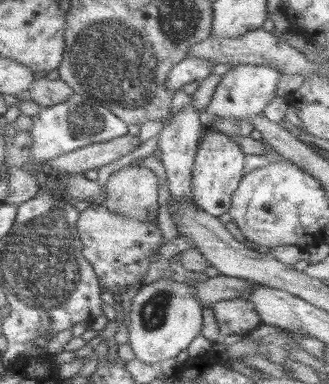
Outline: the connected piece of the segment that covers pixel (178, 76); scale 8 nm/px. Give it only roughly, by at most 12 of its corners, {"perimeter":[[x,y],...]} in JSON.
{"perimeter":[[188,57],[172,69],[166,86],[185,84],[211,76],[214,62]]}

